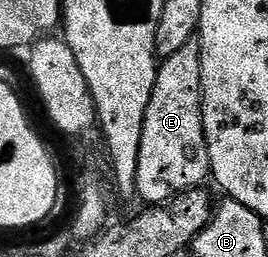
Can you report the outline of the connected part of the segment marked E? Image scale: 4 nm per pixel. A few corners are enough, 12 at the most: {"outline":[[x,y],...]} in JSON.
{"outline":[[199,41],[156,71],[136,193],[163,204],[210,174]]}

